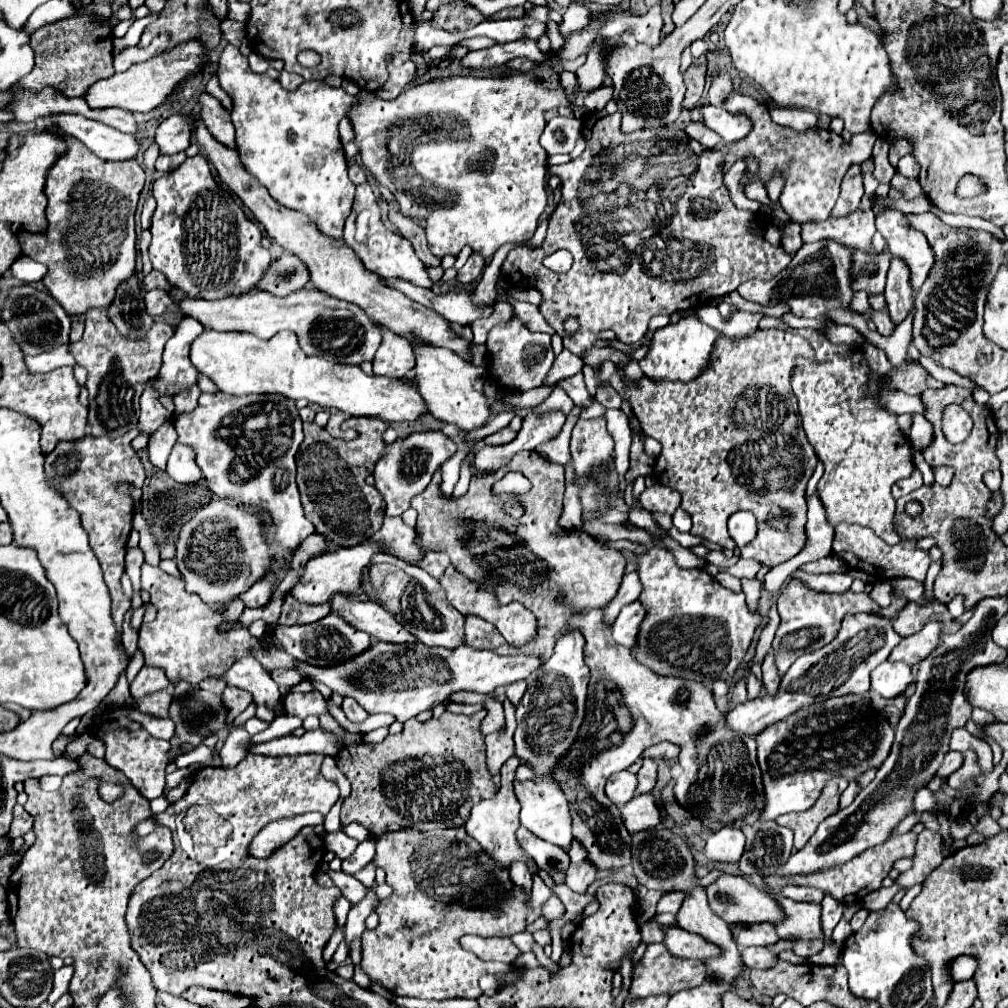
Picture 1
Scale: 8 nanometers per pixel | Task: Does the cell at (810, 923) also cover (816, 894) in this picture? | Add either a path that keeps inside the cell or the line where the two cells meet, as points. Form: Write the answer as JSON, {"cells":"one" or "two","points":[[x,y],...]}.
{"cells":"two","points":[[781,891],[783,897],[792,899],[793,901],[821,904]]}

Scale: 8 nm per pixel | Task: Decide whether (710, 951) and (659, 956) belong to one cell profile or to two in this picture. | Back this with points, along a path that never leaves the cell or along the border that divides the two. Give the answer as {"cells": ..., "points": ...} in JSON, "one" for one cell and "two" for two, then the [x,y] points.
{"cells":"two","points":[[663,943],[669,950],[669,953],[675,957],[696,959],[704,962]]}

